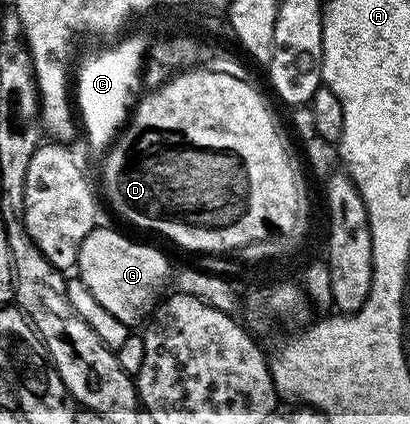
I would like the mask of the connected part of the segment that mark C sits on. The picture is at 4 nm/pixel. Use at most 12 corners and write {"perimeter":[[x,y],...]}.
{"perimeter":[[150,38],[77,63],[76,106],[96,162],[138,100]]}

